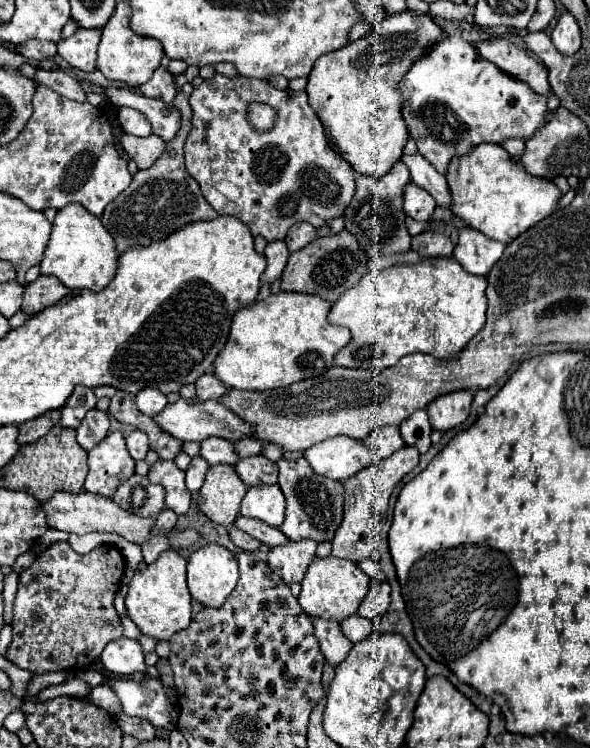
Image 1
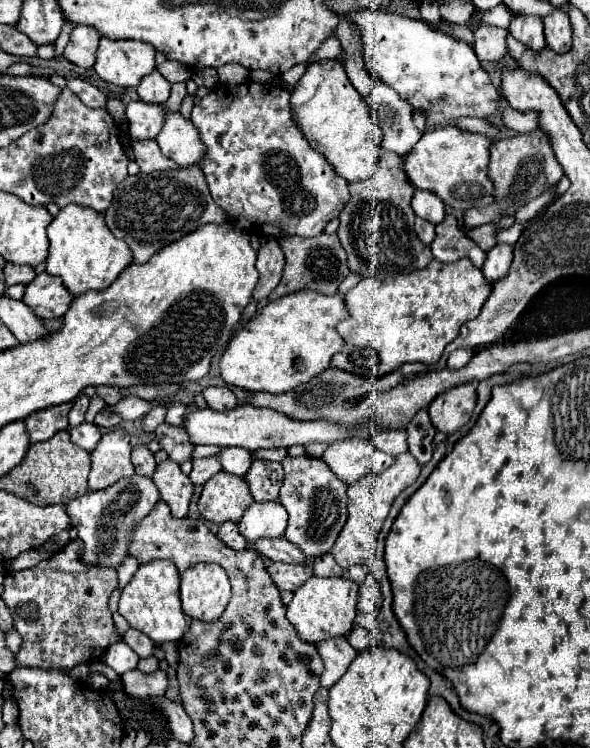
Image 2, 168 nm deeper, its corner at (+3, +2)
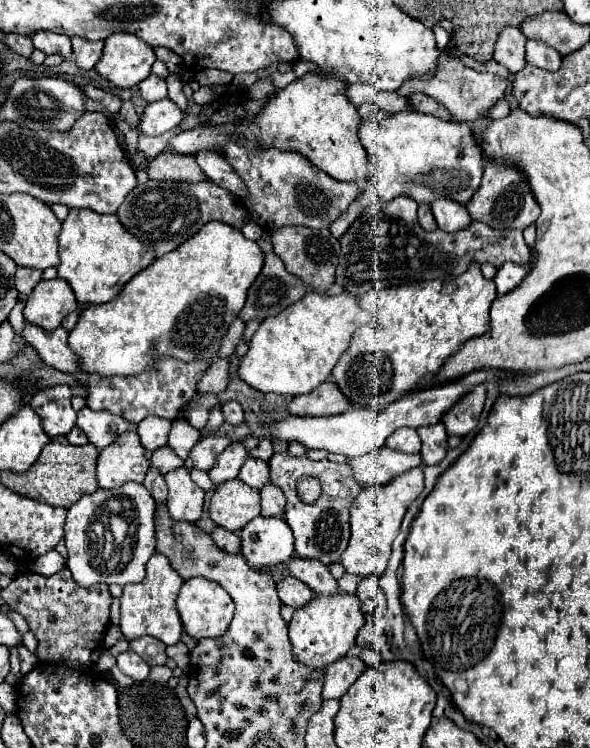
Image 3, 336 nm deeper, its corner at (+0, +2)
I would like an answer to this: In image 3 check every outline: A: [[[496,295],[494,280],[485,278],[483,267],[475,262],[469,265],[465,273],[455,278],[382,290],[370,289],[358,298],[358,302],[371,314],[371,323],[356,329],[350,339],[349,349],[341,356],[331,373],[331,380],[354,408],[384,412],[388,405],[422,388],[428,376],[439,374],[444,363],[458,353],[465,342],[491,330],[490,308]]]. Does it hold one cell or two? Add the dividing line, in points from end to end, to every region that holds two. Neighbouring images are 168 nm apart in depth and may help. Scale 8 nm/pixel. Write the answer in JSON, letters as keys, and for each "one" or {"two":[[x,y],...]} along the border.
{"A":"one"}

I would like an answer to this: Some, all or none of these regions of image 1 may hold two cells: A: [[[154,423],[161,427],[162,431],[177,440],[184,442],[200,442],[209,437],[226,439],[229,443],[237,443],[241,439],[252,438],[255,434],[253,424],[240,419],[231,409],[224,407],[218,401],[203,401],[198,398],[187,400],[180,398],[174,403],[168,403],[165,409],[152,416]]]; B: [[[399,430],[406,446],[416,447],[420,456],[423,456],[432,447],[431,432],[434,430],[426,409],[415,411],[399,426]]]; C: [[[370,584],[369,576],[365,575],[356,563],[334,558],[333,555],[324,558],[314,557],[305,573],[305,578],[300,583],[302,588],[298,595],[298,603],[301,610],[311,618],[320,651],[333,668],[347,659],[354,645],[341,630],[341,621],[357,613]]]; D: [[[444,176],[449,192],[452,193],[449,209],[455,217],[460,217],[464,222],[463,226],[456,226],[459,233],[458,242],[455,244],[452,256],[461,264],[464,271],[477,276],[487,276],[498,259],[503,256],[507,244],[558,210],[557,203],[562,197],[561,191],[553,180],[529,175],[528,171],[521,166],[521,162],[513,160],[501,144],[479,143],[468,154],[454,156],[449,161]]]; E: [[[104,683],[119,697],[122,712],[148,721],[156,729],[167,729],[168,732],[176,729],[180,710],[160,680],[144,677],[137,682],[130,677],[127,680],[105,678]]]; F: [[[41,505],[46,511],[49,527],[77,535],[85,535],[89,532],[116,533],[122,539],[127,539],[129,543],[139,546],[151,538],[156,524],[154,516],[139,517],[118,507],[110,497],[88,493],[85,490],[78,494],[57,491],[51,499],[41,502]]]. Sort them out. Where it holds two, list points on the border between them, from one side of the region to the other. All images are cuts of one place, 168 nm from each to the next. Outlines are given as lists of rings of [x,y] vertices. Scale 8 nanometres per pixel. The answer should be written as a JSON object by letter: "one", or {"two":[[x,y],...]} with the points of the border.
{"A":"one","B":"one","C":{"two":[[311,618],[335,620],[339,624]]},"D":{"two":[[464,226],[475,228],[490,238],[500,240],[506,244]]},"E":"one","F":"one"}

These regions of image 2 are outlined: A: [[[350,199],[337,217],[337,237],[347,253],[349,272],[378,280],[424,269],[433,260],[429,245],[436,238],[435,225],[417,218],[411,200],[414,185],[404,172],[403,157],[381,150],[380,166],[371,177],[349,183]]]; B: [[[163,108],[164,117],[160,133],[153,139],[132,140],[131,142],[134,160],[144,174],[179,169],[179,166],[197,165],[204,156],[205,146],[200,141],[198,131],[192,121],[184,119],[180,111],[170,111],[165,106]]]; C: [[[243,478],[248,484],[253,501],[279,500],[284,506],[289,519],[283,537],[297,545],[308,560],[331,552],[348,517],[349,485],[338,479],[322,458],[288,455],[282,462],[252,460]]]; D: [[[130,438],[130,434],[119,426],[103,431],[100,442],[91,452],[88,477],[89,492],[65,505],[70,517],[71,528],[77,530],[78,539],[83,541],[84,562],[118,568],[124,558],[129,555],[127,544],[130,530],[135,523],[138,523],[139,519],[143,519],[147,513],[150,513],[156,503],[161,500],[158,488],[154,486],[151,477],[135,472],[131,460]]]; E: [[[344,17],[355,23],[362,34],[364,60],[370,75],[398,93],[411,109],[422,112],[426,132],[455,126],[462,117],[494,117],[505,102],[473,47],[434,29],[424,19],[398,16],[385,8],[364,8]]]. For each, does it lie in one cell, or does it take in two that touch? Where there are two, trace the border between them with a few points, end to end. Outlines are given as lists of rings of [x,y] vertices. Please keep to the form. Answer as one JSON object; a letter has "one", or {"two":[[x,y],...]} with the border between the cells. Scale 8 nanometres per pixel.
{"A":{"two":[[416,217],[414,219],[413,231],[417,238],[428,246]]},"B":{"two":[[155,138],[161,152],[179,165]]},"C":{"two":[[281,462],[283,479],[278,491],[279,499]]},"D":{"two":[[134,471],[130,476],[122,476],[104,488],[89,491]]},"E":"one"}

